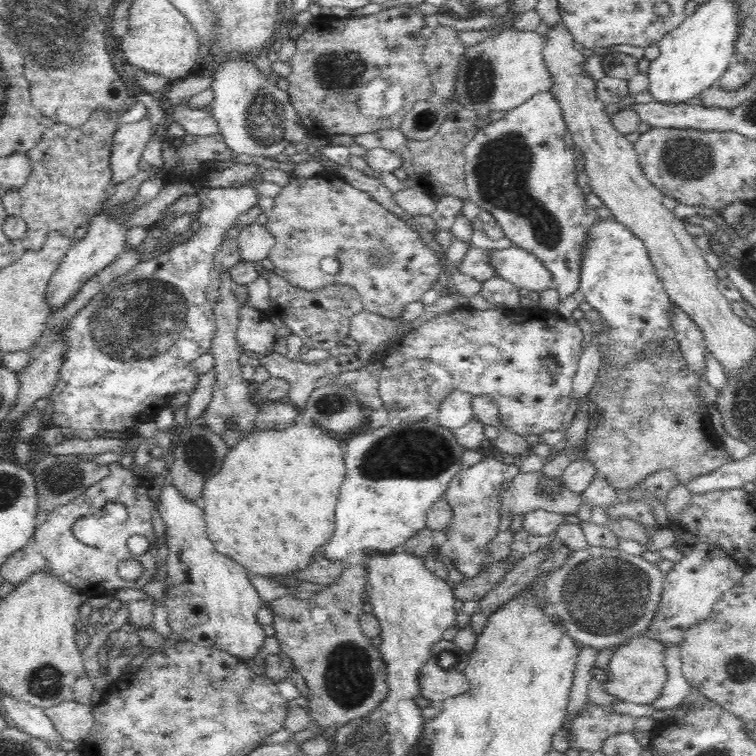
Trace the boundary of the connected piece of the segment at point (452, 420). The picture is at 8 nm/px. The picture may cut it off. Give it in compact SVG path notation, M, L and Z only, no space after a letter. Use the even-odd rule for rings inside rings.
M458 389L452 391L444 398L444 402L438 408L439 424L454 431L470 422L474 414L474 409L472 409L473 397L472 394Z

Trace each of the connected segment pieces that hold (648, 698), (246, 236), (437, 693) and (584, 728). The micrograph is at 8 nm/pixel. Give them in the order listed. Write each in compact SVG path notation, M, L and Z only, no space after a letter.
M644 636L627 639L615 650L606 670L611 676L611 680L603 684L606 693L622 702L652 705L661 698L668 681L664 665L664 644Z
M252 223L236 231L237 242L243 262L258 262L268 258L270 250L274 248L275 237L268 231L267 226Z
M437 641L428 660L420 668L420 696L431 702L468 696L470 686L465 668L469 660L469 652L460 649L453 641Z
M588 706L573 720L569 730L570 746L578 751L600 751L604 742L622 732L634 732L637 718L616 714L612 706Z

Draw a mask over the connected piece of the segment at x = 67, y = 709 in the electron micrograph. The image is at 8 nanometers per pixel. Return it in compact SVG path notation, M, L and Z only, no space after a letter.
M72 700L46 708L44 713L63 740L80 746L94 726L93 707L93 704L84 705Z

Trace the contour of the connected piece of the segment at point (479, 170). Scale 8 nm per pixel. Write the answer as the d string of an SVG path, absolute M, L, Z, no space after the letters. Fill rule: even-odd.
M552 89L535 94L530 100L506 112L499 120L492 121L479 129L474 138L466 144L465 183L469 193L468 201L475 203L482 211L490 213L494 221L504 230L505 238L517 248L531 252L550 270L560 300L574 294L581 282L581 263L589 233L601 222L596 208L587 204L587 196L576 184L577 156L566 142L567 126L562 116L562 107L552 95Z

